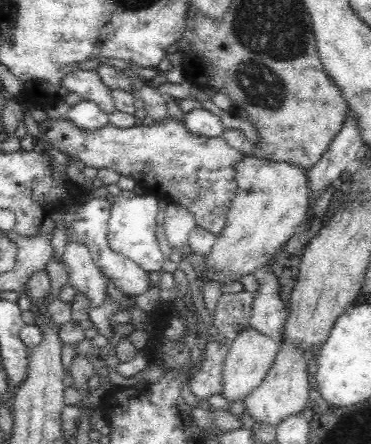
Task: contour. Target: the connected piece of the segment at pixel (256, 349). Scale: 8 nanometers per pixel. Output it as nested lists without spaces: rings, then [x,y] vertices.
[[[249,326],[245,327],[232,342],[225,359],[222,384],[218,391],[221,397],[231,404],[244,401],[247,395],[251,395],[275,364],[278,346],[279,343],[271,341],[271,338],[255,332]]]

